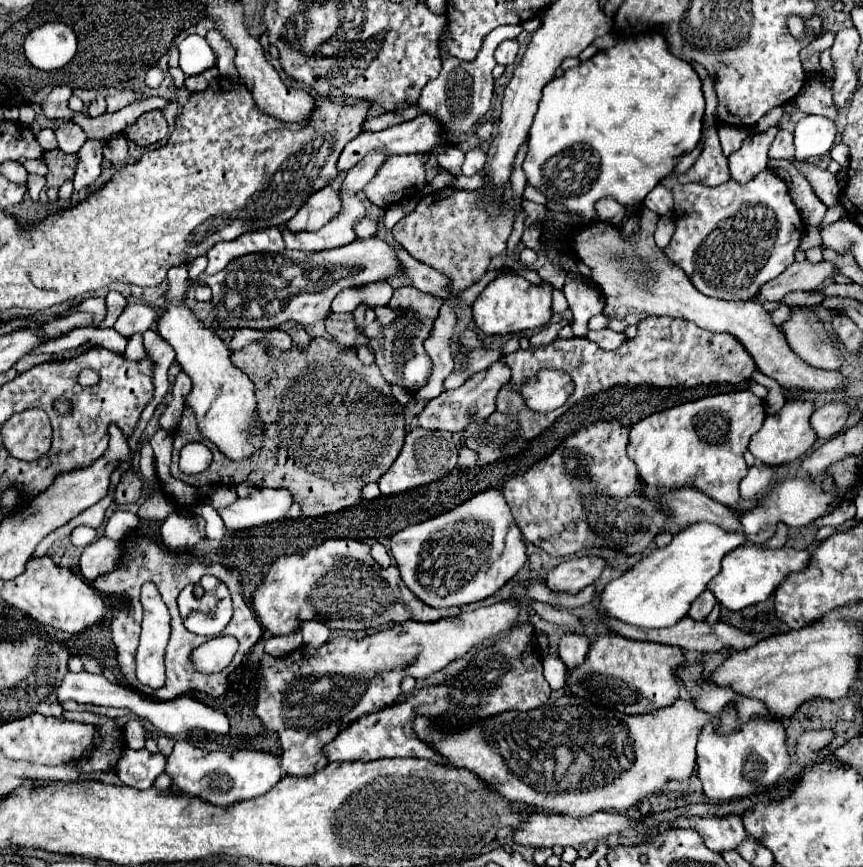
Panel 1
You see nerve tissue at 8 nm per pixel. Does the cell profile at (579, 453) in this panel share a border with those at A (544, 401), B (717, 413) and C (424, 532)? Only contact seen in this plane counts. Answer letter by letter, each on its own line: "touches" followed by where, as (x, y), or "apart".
A: apart
B: touches (632, 459)
C: touches (512, 515)

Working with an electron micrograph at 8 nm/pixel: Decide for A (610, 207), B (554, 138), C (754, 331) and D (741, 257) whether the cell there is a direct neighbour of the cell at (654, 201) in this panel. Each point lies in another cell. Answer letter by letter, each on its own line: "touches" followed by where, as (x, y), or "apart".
A: apart
B: touches (648, 193)
C: touches (650, 209)
D: touches (673, 200)

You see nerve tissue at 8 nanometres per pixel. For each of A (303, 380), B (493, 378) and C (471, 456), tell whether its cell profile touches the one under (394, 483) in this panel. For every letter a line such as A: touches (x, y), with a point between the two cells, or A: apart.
A: touches (394, 459)
B: touches (437, 430)
C: touches (457, 455)

